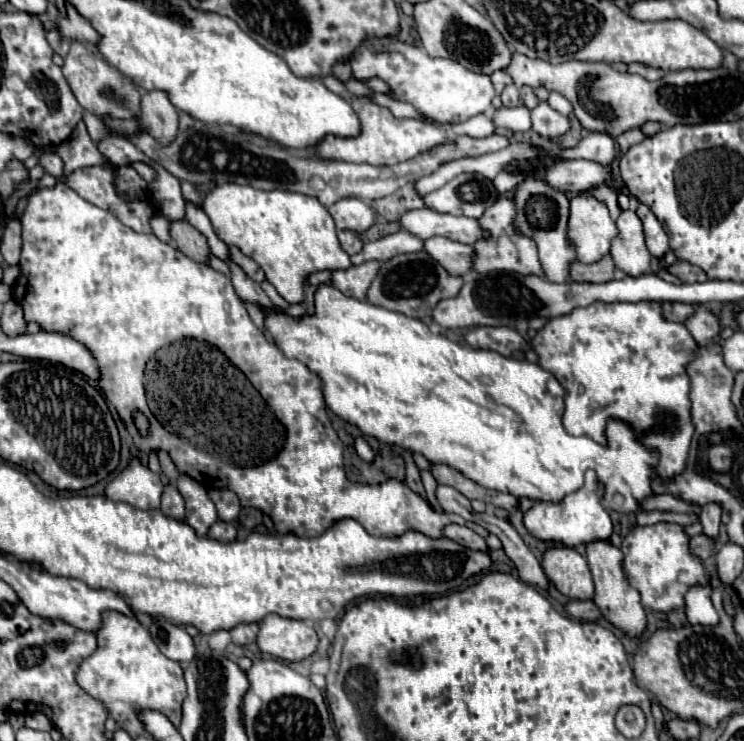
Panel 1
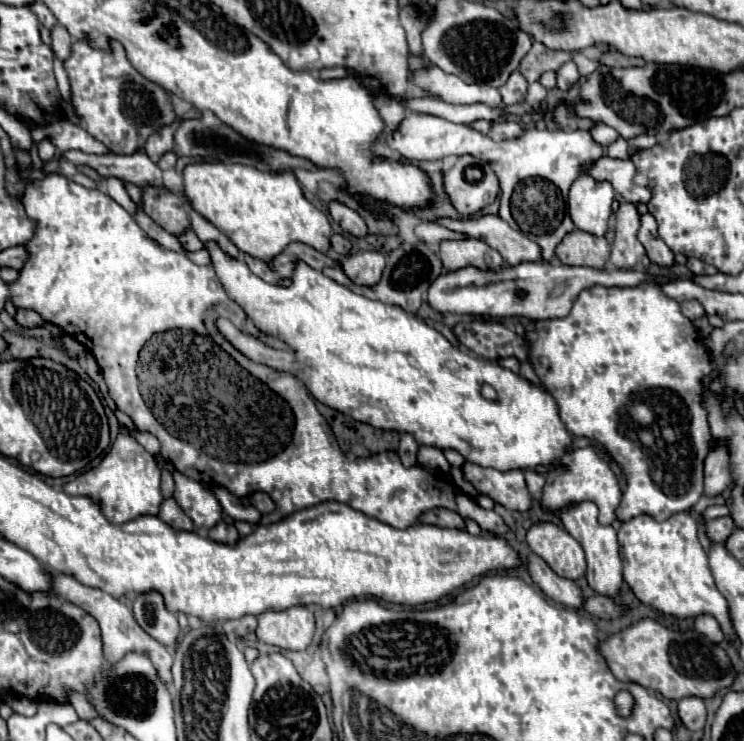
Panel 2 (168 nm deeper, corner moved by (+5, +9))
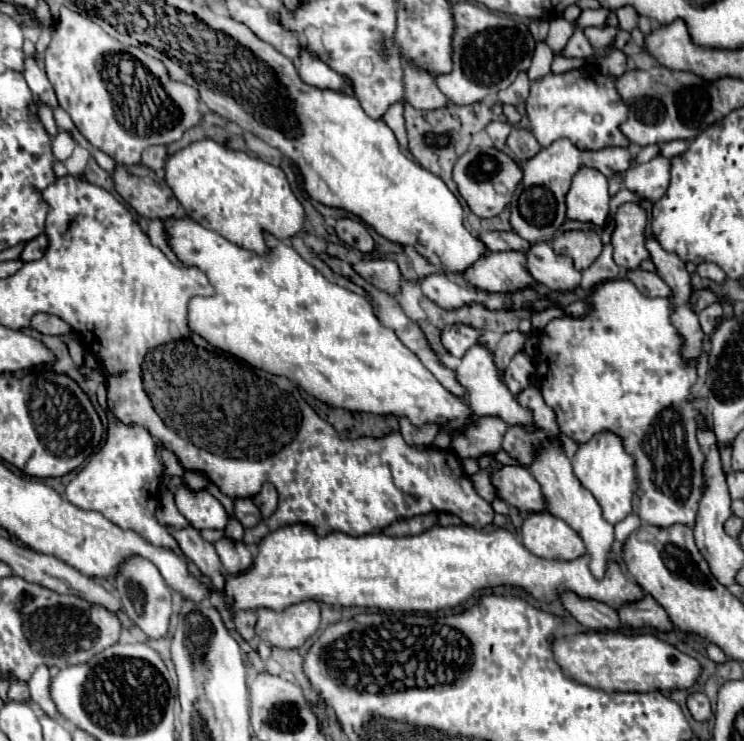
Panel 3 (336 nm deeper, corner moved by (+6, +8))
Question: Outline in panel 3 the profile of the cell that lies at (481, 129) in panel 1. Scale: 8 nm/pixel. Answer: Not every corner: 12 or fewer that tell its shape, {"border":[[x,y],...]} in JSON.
{"border":[[493,121],[487,125],[487,135],[497,149],[505,149],[511,125]]}

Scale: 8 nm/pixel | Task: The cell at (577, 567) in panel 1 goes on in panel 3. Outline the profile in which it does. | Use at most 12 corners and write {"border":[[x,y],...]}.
{"border":[[531,513],[523,545],[545,559],[577,559],[581,537],[551,513]]}

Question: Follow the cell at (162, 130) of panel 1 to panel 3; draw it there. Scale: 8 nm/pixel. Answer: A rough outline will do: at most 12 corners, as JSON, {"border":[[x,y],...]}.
{"border":[[163,145],[143,151],[141,163],[161,173],[167,151]]}

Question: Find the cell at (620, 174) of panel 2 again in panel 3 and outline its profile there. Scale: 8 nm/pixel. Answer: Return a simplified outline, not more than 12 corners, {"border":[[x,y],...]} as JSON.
{"border":[[657,155],[633,163],[623,185],[647,201],[669,187],[671,159]]}

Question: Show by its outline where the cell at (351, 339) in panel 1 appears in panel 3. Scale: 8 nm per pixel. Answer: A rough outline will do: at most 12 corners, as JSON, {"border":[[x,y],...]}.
{"border":[[171,217],[189,329],[309,395],[465,429],[369,299]]}

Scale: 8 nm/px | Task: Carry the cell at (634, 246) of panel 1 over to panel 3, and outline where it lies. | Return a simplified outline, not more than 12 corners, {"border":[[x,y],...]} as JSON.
{"border":[[623,203],[611,233],[613,259],[637,269],[645,249],[647,213]]}

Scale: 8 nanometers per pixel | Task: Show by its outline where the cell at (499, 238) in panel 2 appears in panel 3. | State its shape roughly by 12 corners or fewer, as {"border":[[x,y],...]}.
{"border":[[549,243],[527,251],[529,273],[551,291],[573,291],[581,273]]}

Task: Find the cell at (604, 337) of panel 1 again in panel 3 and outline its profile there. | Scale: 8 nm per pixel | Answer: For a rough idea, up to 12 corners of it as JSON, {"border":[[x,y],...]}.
{"border":[[605,281],[535,357],[573,441],[615,431],[633,513],[695,525],[697,367],[669,299]]}

